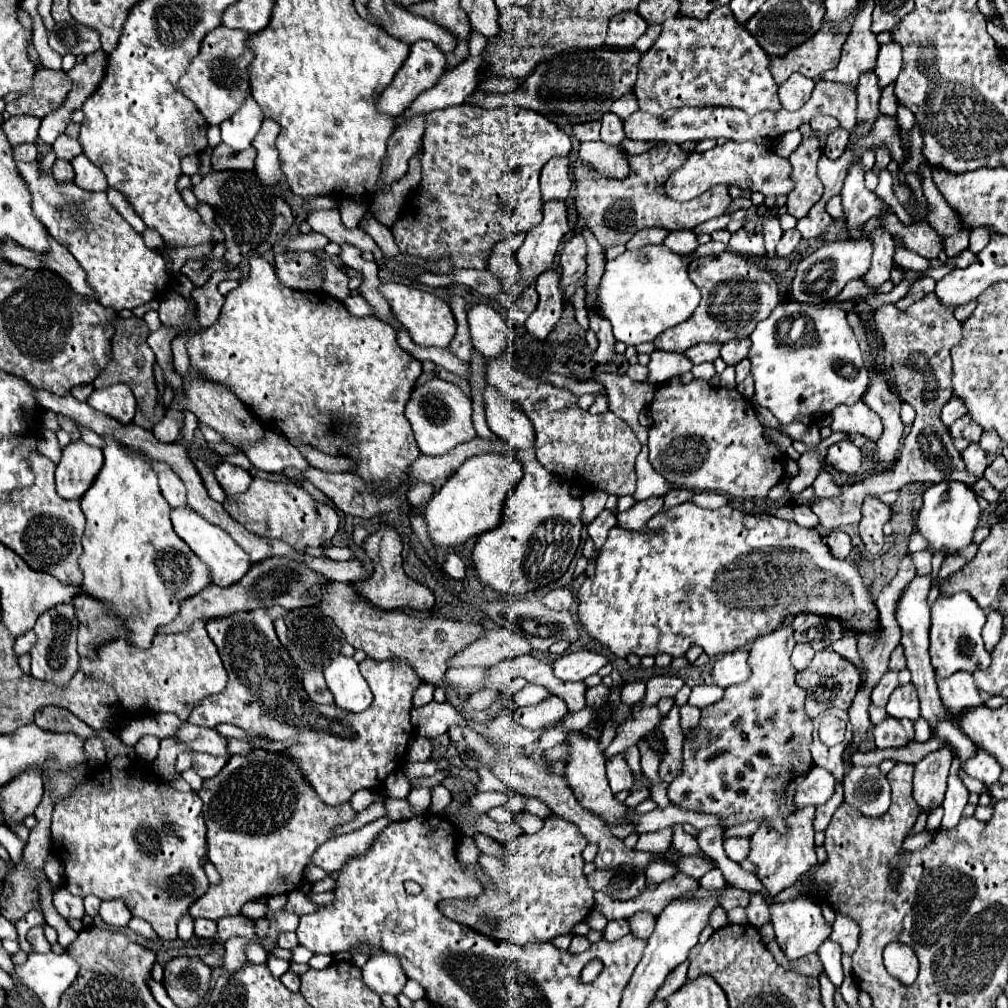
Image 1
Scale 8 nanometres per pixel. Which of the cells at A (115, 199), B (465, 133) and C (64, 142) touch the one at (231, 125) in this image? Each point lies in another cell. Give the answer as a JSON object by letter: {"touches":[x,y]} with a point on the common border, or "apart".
{"A":"apart","B":"apart","C":"apart"}

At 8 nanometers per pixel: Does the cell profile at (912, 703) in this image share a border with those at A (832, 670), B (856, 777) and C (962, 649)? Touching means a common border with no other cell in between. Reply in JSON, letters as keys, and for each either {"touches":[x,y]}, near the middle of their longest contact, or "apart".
{"A":"apart","B":"apart","C":"apart"}

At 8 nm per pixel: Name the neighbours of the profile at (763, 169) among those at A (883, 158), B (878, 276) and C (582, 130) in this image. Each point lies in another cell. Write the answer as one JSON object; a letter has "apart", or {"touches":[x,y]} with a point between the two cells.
{"A":"apart","B":"apart","C":"apart"}

